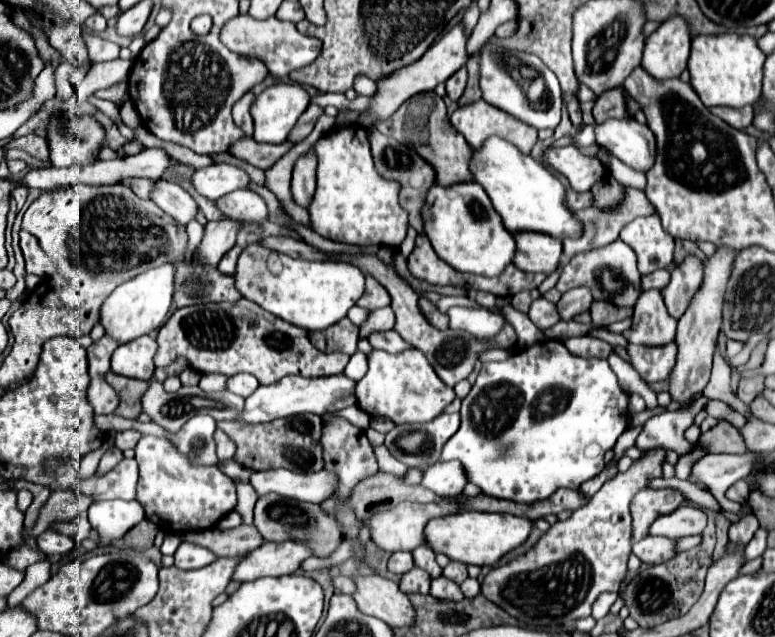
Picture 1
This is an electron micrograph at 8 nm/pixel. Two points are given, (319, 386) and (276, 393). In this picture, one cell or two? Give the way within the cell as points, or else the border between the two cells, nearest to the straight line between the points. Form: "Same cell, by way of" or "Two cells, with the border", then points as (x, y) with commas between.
Same cell, by way of (278, 395)

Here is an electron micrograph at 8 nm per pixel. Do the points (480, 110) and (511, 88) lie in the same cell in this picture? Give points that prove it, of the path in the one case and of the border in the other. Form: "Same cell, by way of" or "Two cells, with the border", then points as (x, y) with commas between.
Two cells, with the border (482, 99), (486, 103), (506, 111), (507, 114), (513, 115), (516, 119), (520, 119), (520, 121), (539, 129), (541, 132)

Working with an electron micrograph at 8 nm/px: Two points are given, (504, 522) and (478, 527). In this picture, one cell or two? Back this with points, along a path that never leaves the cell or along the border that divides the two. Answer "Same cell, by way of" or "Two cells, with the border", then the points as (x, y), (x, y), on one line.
Same cell, by way of (492, 529)

